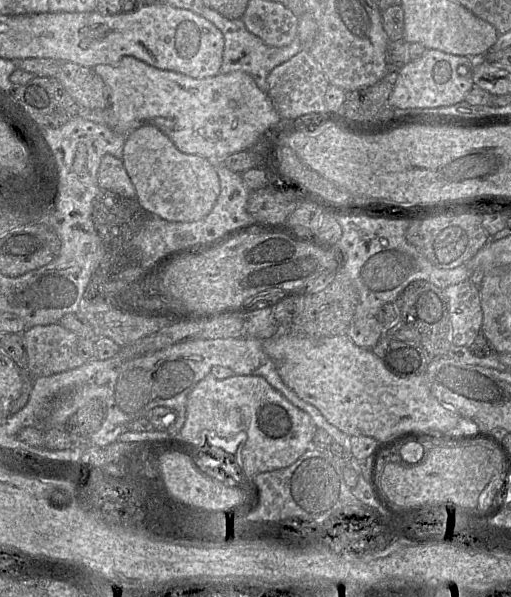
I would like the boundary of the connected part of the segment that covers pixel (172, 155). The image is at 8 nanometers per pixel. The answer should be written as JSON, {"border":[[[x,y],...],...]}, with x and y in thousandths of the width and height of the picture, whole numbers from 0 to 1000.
{"border":[[[280,209],[245,226],[237,268],[266,318],[266,332],[292,362],[307,362],[335,372],[387,370],[411,358],[431,325],[421,271],[389,260],[350,253],[303,211]]]}

